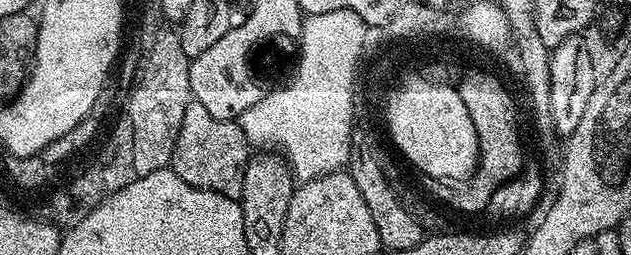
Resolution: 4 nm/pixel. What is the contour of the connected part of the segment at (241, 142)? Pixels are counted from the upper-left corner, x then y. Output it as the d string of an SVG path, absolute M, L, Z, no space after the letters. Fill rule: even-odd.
M192 101L185 109L185 115L181 120L169 169L177 173L181 181L197 189L221 193L225 197L239 201L243 197L245 169L249 162L247 150L249 144L238 122L213 117L206 111L205 105Z

